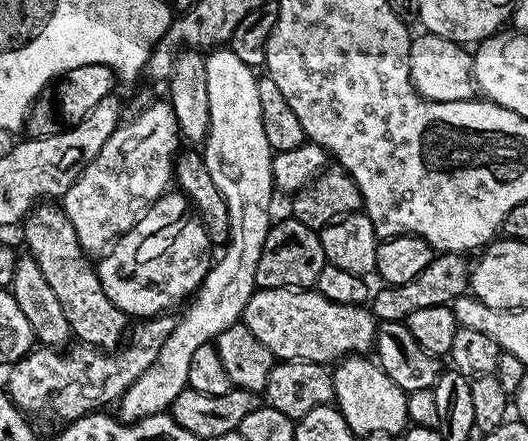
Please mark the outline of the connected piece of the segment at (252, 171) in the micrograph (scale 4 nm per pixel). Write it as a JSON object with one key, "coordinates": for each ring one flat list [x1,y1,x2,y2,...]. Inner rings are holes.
{"coordinates":[[228,46,215,47,205,55,205,80,207,81,209,132,202,143,201,156,212,179,216,190,224,196,225,206,228,208,229,236,224,253,219,262,215,261,206,271,204,281,198,287,184,316,175,321,175,326,164,340,160,353,155,362,134,381,123,393,118,401,116,411,119,421,127,424,146,419,149,415,156,415,167,411,172,400,183,390,187,389,189,365,192,364,192,355,202,346,215,341,225,328,241,321,244,308,248,300,257,290,255,284,256,266,263,251,264,240,272,225,272,198,276,195,274,185,274,151,268,144,264,124,260,116,260,96,258,78,253,67,237,59,236,54]]}

